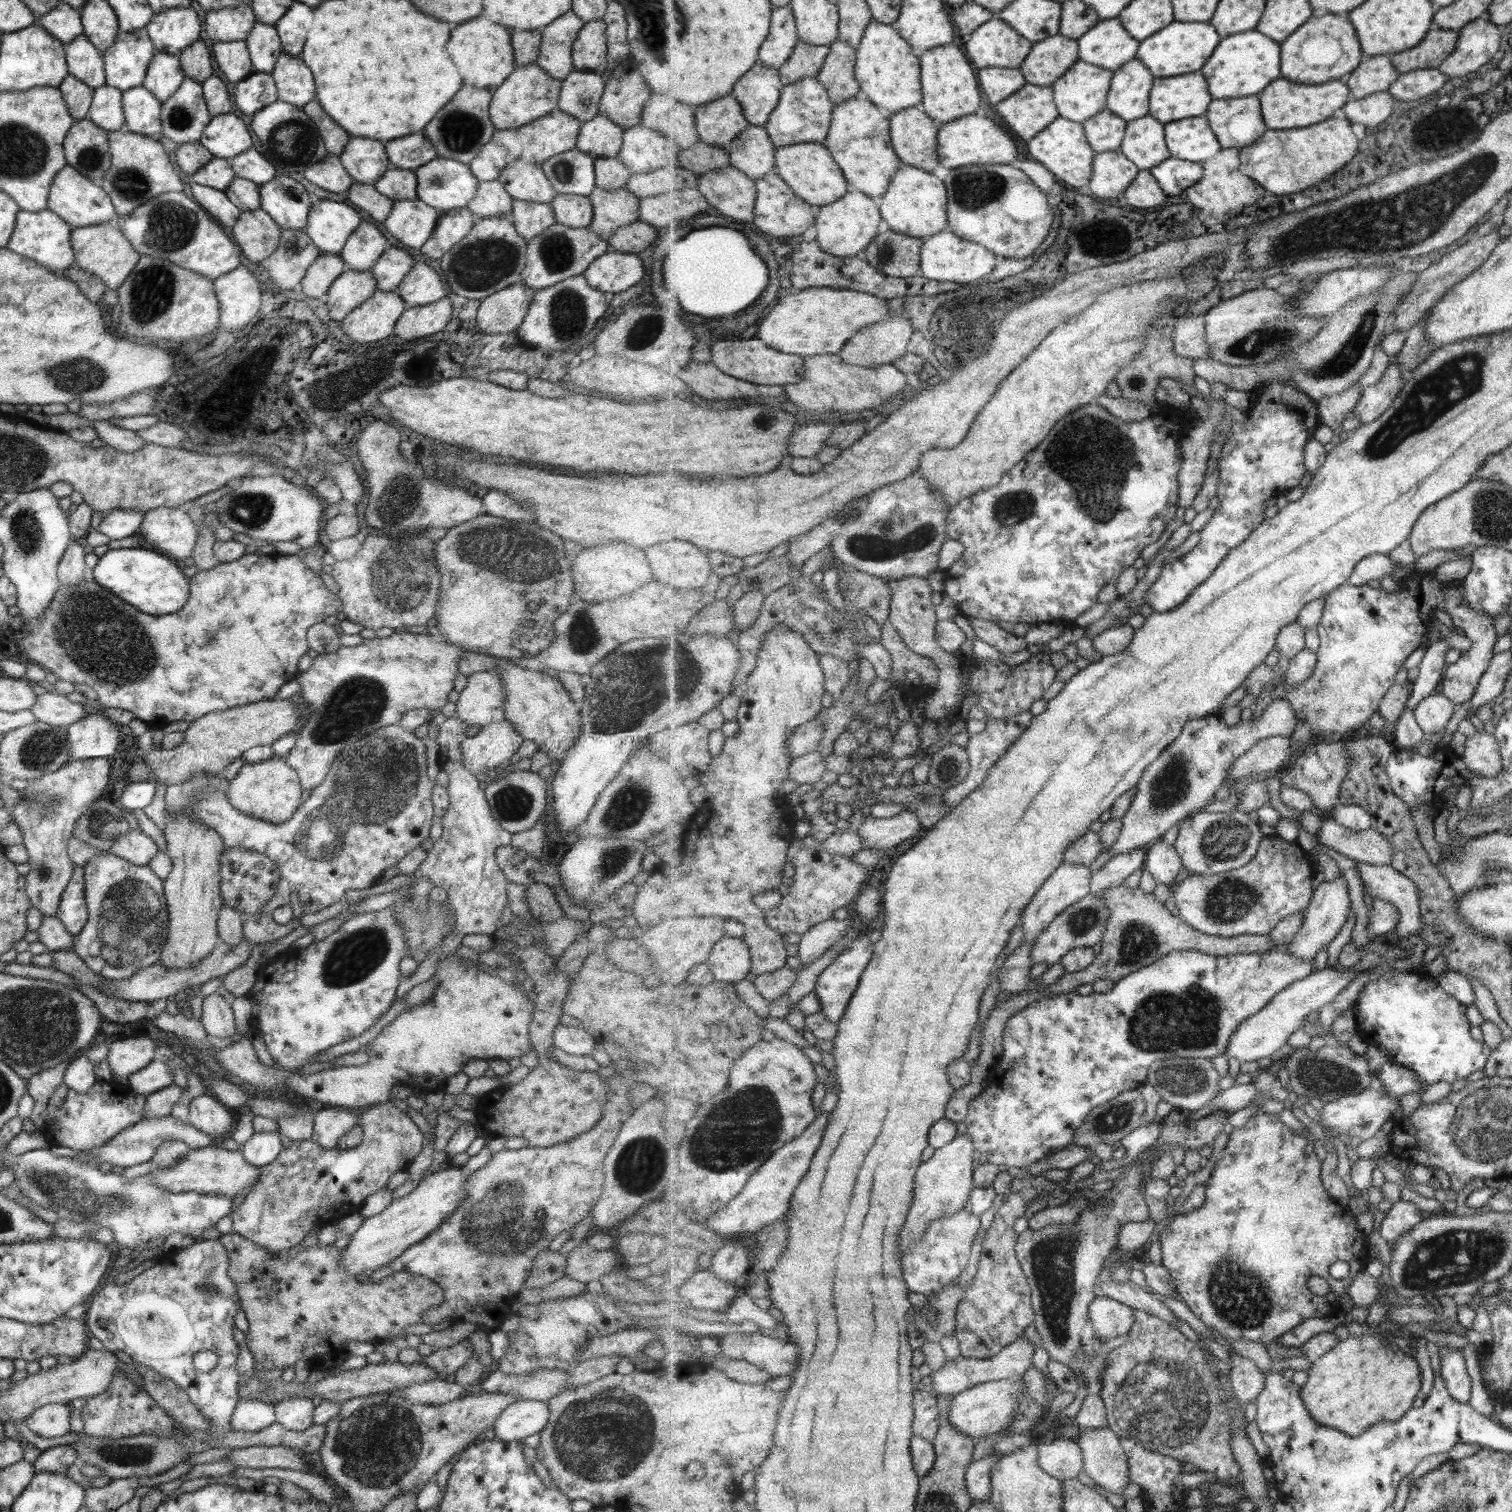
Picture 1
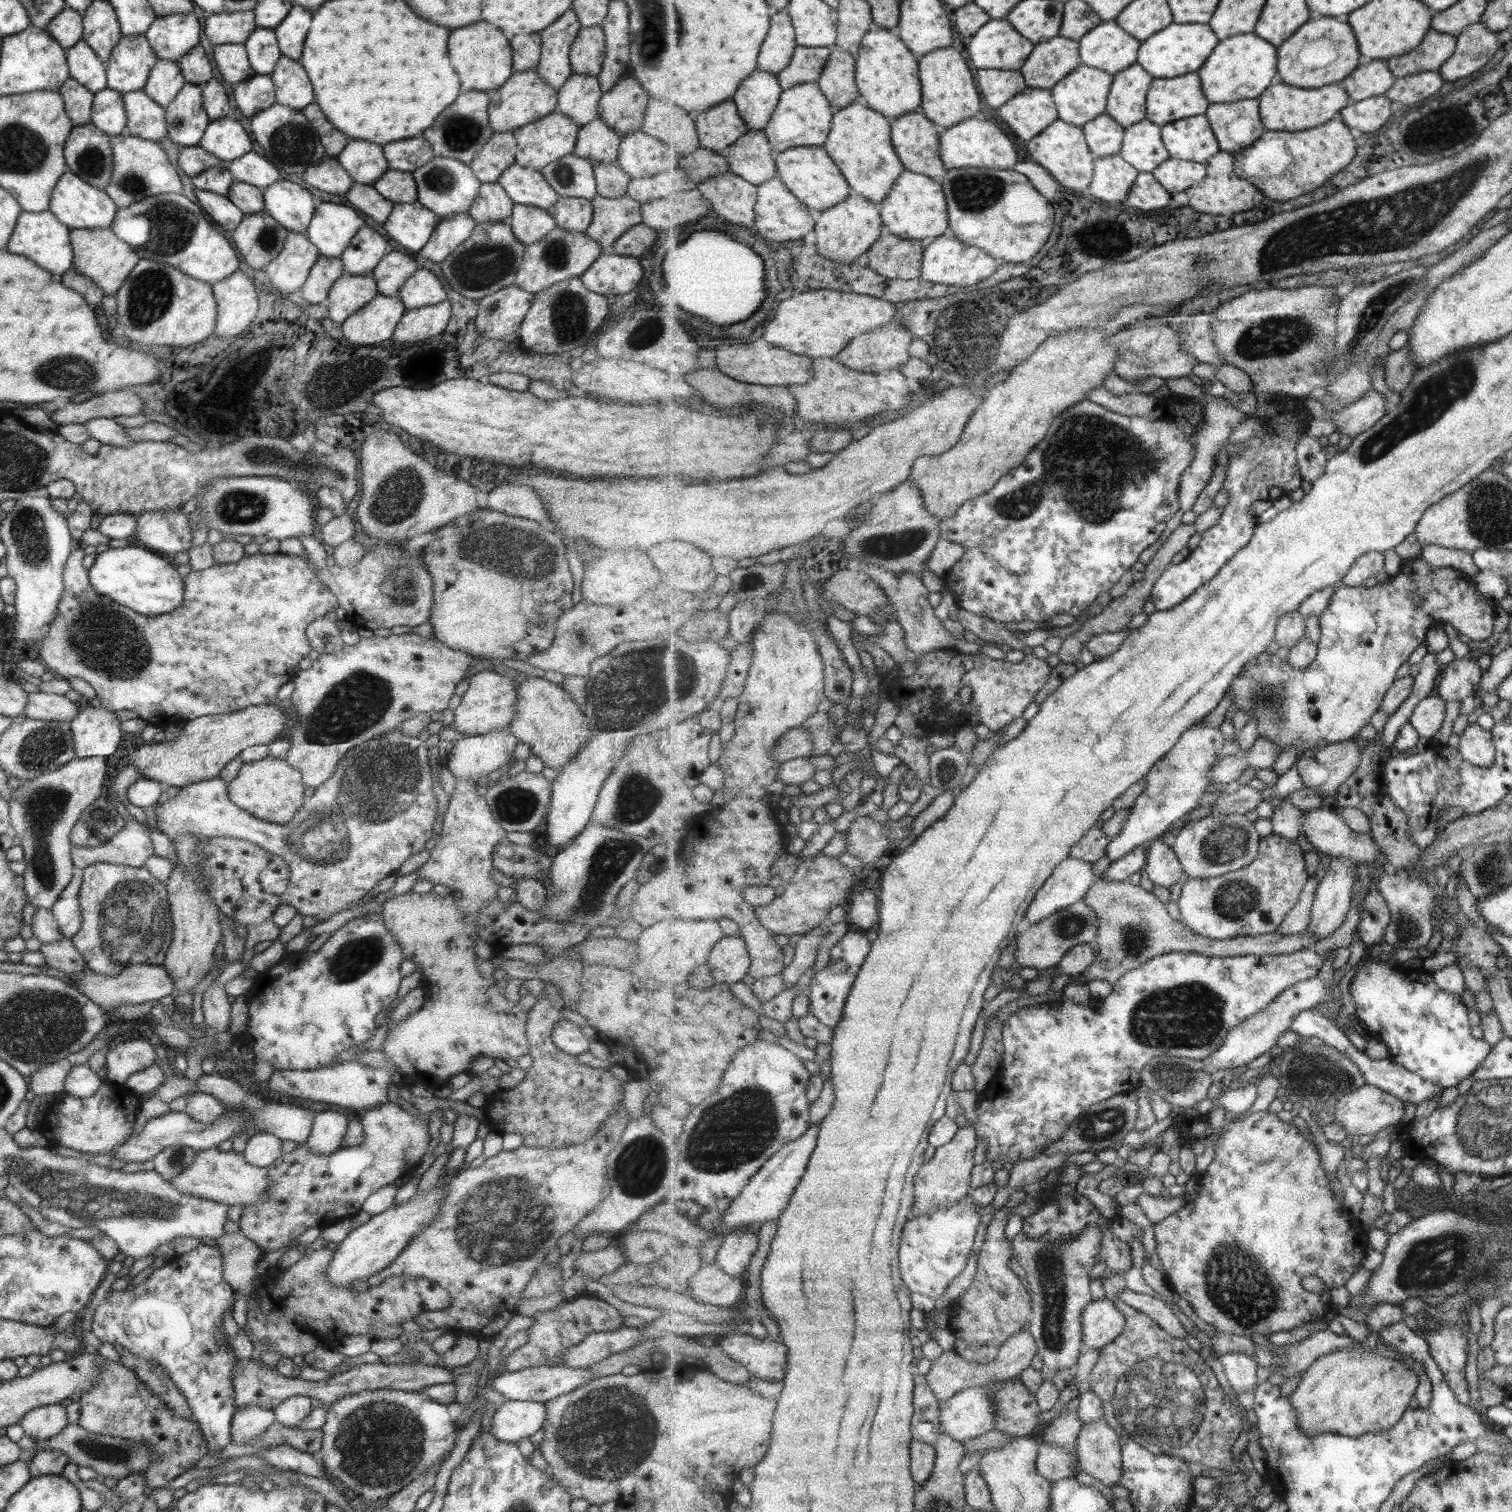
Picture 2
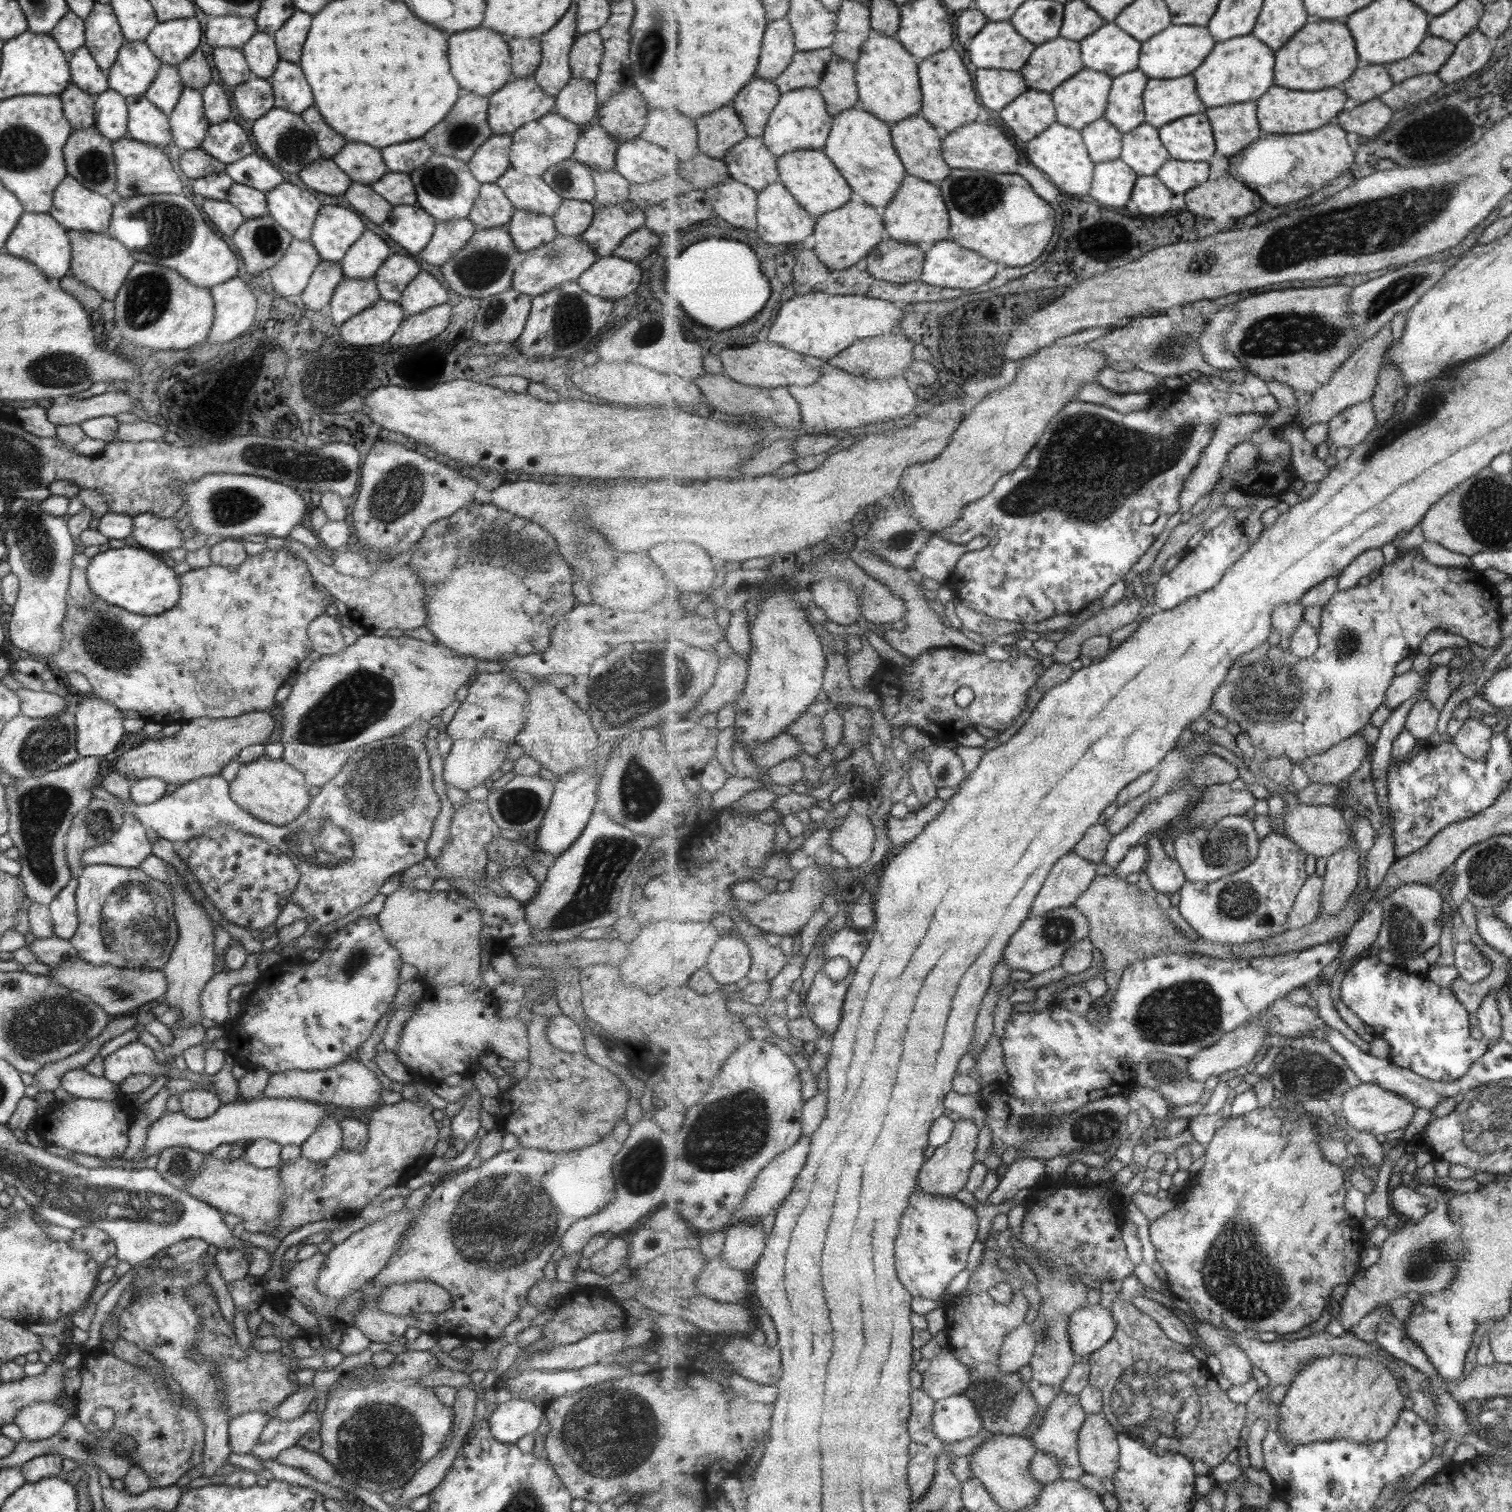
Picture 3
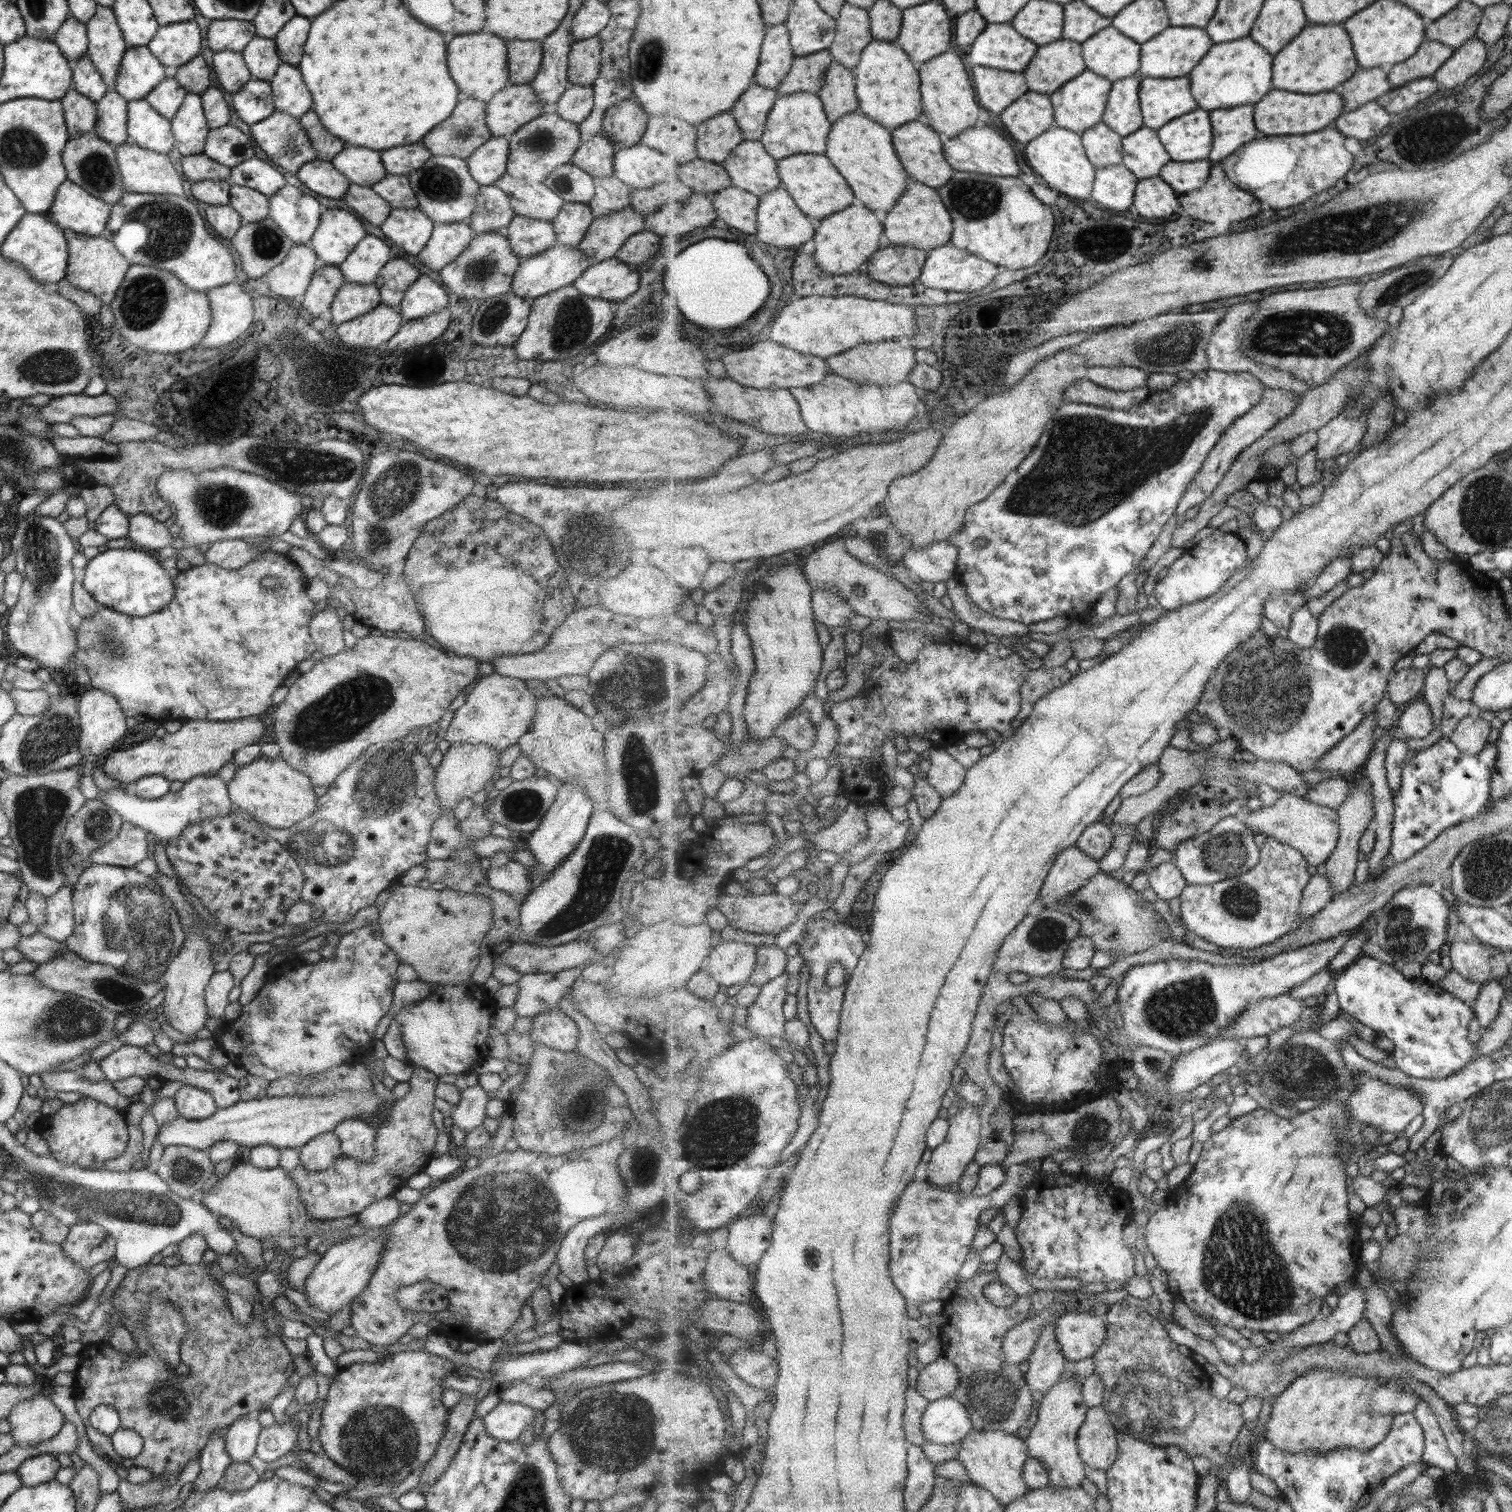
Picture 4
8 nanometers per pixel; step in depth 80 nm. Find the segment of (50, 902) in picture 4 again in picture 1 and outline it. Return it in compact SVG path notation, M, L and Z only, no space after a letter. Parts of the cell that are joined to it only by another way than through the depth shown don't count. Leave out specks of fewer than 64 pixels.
M74 866L69 884L65 885L57 905L56 918L73 938L87 922L87 907L83 898L84 867Z

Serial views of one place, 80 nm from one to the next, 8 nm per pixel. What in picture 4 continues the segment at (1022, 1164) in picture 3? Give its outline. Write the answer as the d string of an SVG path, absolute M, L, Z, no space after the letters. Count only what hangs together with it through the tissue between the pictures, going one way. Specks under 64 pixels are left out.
M1025 1163L1023 1166L1023 1171L1017 1176L1006 1178L1000 1190L983 1197L973 1194L963 1196L961 1193L941 1190L941 1187L926 1179L913 1179L907 1185L890 1220L890 1271L893 1282L907 1299L907 1310L913 1320L921 1318L921 1304L944 1299L945 1287L957 1278L967 1260L971 1242L979 1230L982 1212L1005 1206L1013 1196L1018 1195L1018 1188L1023 1183L1030 1185L1035 1173L1042 1174Z

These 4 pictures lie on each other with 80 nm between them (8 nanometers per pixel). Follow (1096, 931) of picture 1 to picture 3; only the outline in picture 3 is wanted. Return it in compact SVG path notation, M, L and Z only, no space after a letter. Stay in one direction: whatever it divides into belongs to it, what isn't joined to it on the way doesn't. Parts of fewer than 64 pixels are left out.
M1074 905L1051 911L1045 916L1033 916L1024 923L1023 927L1015 932L1011 942L1004 952L1005 963L1011 969L1041 974L1049 968L1062 965L1065 954L1081 940L1089 939L1093 930L1089 924L1089 917L1081 913Z

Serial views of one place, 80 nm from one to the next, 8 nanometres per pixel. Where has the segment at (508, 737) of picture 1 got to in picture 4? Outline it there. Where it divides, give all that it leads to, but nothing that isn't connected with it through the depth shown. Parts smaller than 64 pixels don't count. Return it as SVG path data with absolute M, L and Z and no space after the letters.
M451 743L434 771L433 790L440 806L440 815L453 810L459 798L471 798L487 784L493 771L497 770L498 755L499 752L488 744Z

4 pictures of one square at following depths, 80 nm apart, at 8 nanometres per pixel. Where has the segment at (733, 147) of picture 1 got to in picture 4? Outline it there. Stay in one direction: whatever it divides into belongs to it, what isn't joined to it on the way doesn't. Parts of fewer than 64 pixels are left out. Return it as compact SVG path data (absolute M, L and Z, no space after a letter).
M745 140L722 164L732 177L732 184L758 197L782 184L778 160L768 153L761 141Z

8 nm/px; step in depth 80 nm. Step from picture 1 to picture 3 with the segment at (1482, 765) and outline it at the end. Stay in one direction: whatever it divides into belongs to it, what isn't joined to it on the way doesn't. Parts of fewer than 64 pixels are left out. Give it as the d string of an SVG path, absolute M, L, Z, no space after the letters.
M1467 718L1453 737L1453 742L1462 754L1477 760L1487 752L1491 735L1491 728L1480 719Z

